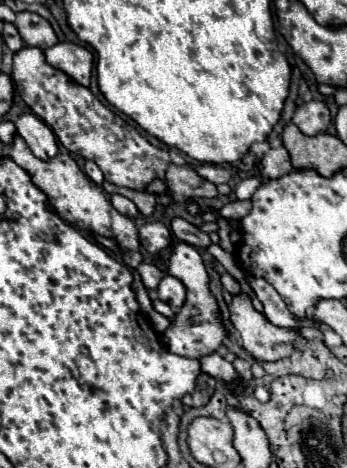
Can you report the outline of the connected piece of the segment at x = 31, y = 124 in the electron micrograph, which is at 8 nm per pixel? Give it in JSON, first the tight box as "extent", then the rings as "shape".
{"extent":[16,114,58,160],"shape":[[[22,114],[16,120],[16,132],[26,140],[32,154],[40,160],[50,160],[58,154],[54,132],[34,114]]]}

